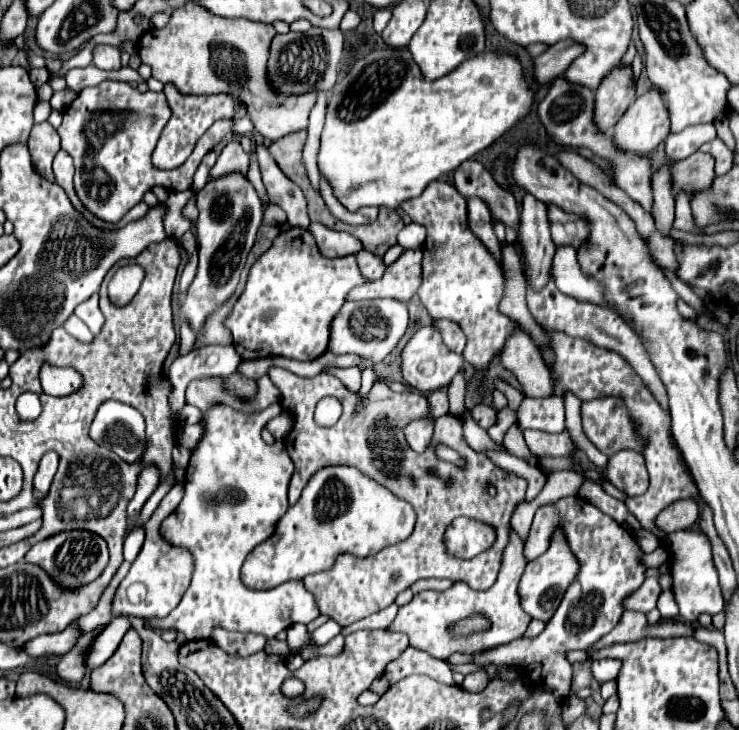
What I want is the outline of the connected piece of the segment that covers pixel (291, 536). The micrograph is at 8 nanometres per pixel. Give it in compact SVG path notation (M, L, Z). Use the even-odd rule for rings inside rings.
M355 467L319 469L311 477L307 487L303 489L301 499L295 505L291 505L287 509L285 517L277 523L273 537L269 537L261 545L257 545L247 555L247 559L241 567L241 581L251 589L271 589L271 587L277 587L285 581L303 579L311 573L331 569L335 563L335 557L341 553L351 553L359 559L373 557L381 549L407 539L413 533L415 519L417 519L415 509L407 501L395 497L389 489L385 489L383 485L373 481L371 477L363 475L359 469L355 469Z

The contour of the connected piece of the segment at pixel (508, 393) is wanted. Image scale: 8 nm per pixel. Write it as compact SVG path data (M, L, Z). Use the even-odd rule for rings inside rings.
M499 379L499 381L497 381L497 389L507 397L507 401L509 401L509 409L517 411L517 409L519 409L519 405L521 405L521 401L523 401L523 395L521 395L515 387L511 387L509 383L505 383L503 379Z

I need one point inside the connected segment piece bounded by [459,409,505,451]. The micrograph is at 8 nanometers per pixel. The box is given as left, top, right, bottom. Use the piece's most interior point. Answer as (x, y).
(476, 437)

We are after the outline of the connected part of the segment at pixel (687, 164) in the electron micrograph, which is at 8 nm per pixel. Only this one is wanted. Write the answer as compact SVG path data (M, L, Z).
M695 151L683 161L677 161L671 167L671 191L677 197L679 191L685 191L689 197L707 191L715 179L715 159L707 153Z

